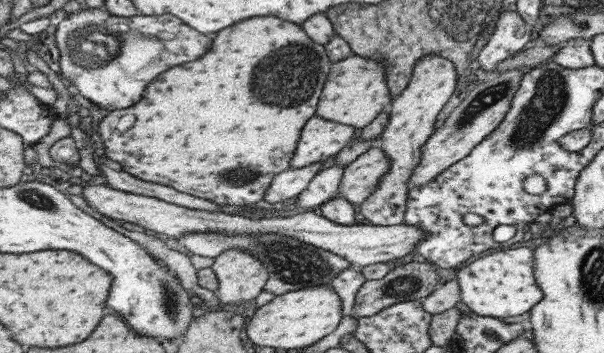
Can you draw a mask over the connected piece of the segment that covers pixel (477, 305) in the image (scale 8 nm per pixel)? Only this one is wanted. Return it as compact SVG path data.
M508 246L461 265L455 272L459 286L459 300L478 316L506 318L529 312L533 304L542 298L542 292L534 282L533 251L529 248Z

